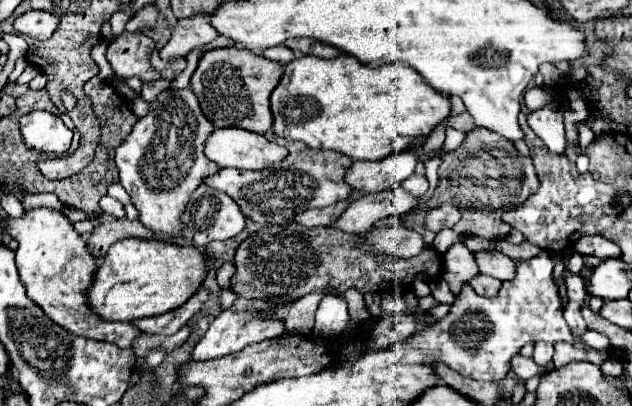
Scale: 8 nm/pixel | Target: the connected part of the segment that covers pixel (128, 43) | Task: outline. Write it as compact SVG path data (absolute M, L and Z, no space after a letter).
M142 32L120 34L118 40L114 40L108 46L106 58L112 64L116 76L120 76L120 78L140 76L142 82L158 80L160 72L152 70L152 66L148 62L148 56L152 52L152 44L140 42L140 36L144 36L144 34Z

